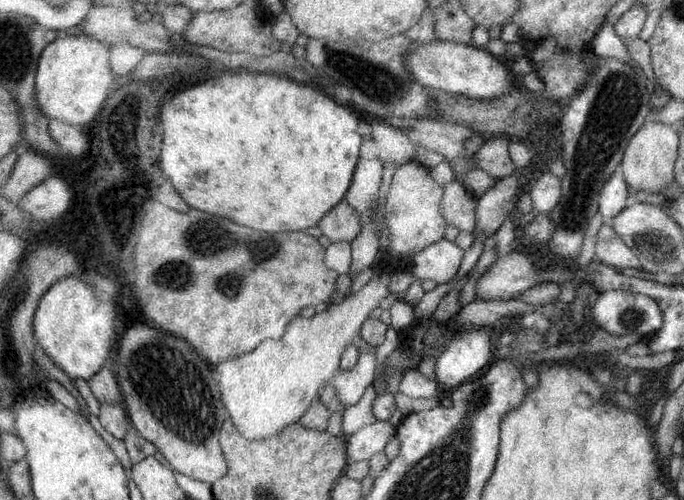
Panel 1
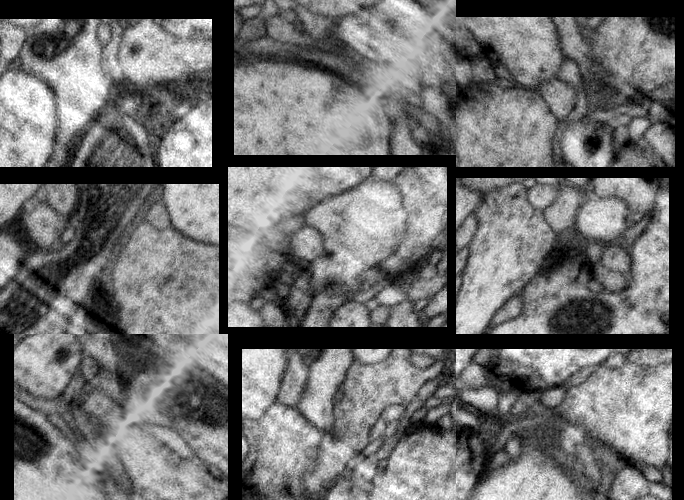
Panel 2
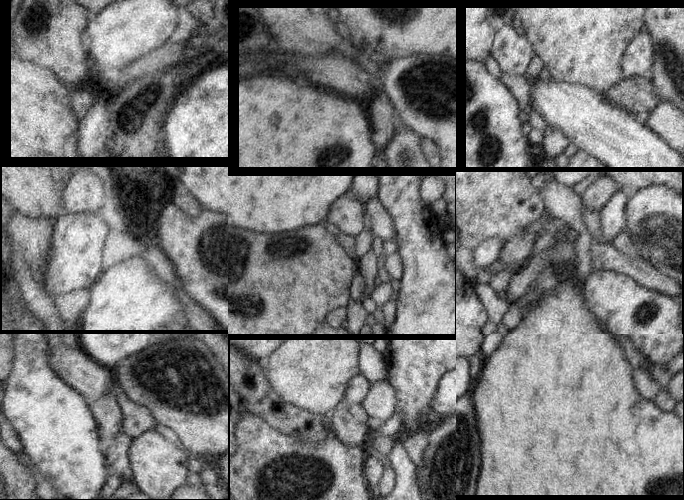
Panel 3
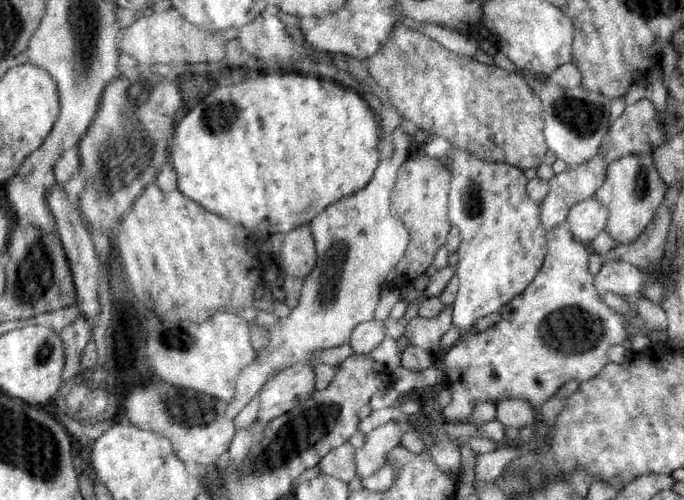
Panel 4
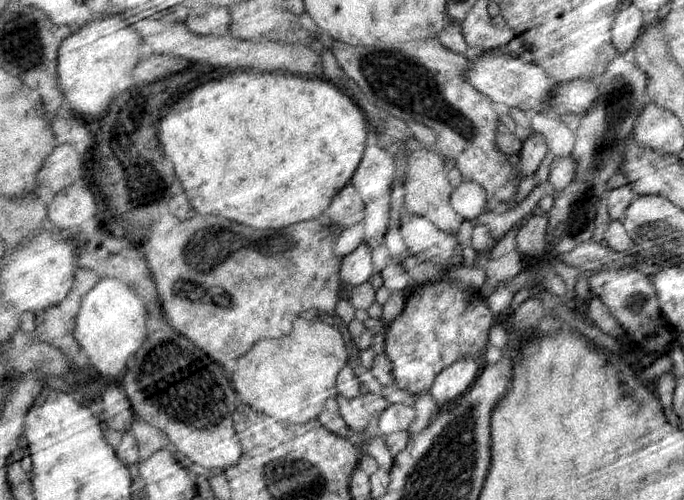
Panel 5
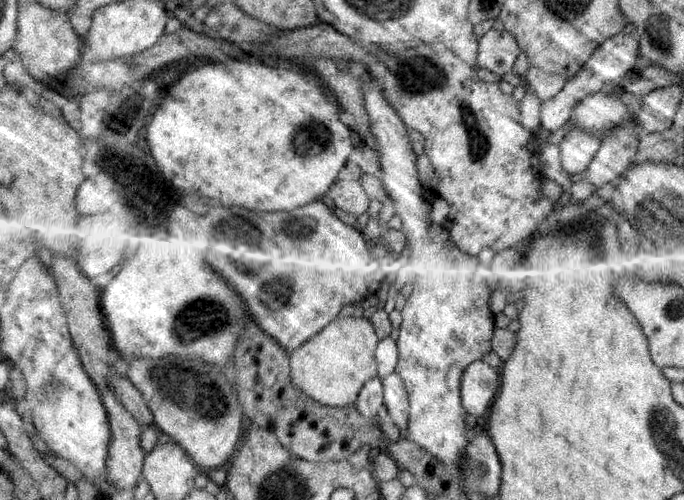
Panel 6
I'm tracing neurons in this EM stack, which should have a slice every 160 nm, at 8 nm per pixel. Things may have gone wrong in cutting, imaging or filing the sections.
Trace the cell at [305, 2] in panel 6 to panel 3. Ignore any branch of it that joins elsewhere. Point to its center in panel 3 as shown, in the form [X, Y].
[299, 19]

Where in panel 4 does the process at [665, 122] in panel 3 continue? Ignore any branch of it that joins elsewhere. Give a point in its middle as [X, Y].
[633, 190]

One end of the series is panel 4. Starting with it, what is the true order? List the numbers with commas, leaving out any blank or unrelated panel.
4, 2, 1, 5, 3, 6

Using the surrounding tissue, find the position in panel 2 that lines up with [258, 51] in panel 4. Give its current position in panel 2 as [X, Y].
[258, 35]

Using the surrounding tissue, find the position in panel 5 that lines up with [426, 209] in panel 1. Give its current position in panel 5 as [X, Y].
[437, 194]

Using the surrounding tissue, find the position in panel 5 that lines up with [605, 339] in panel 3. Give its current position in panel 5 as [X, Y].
[608, 337]

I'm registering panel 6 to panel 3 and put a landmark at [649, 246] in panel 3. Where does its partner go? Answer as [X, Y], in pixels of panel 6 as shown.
[644, 243]

